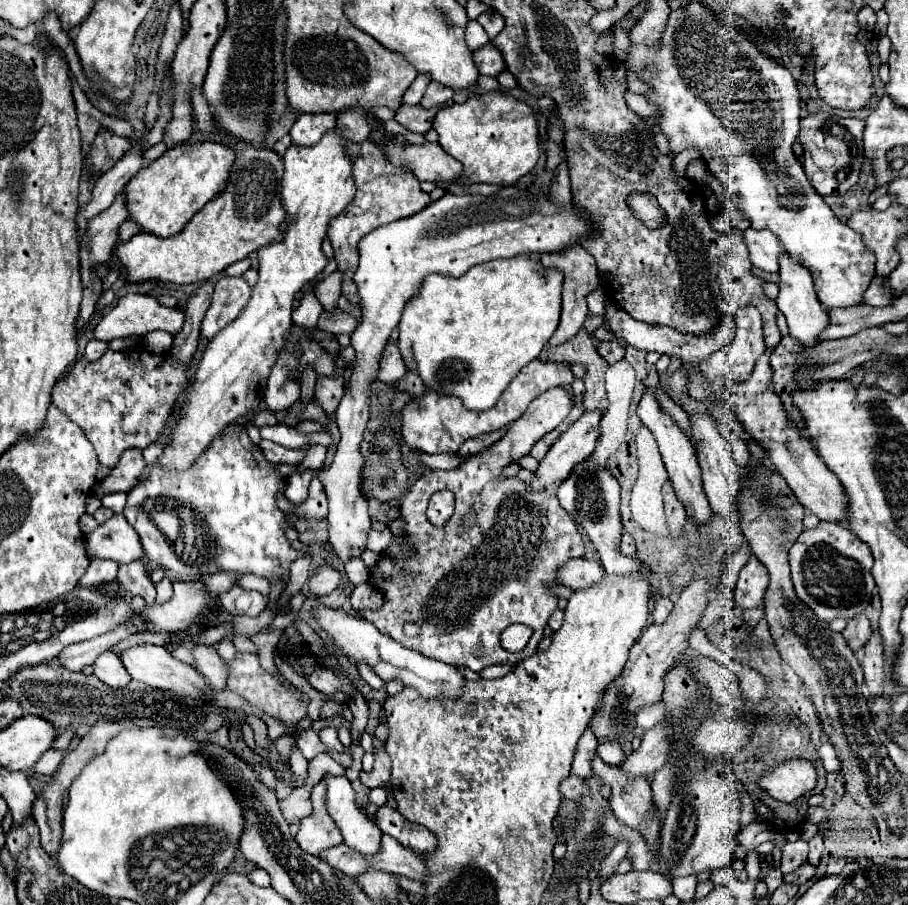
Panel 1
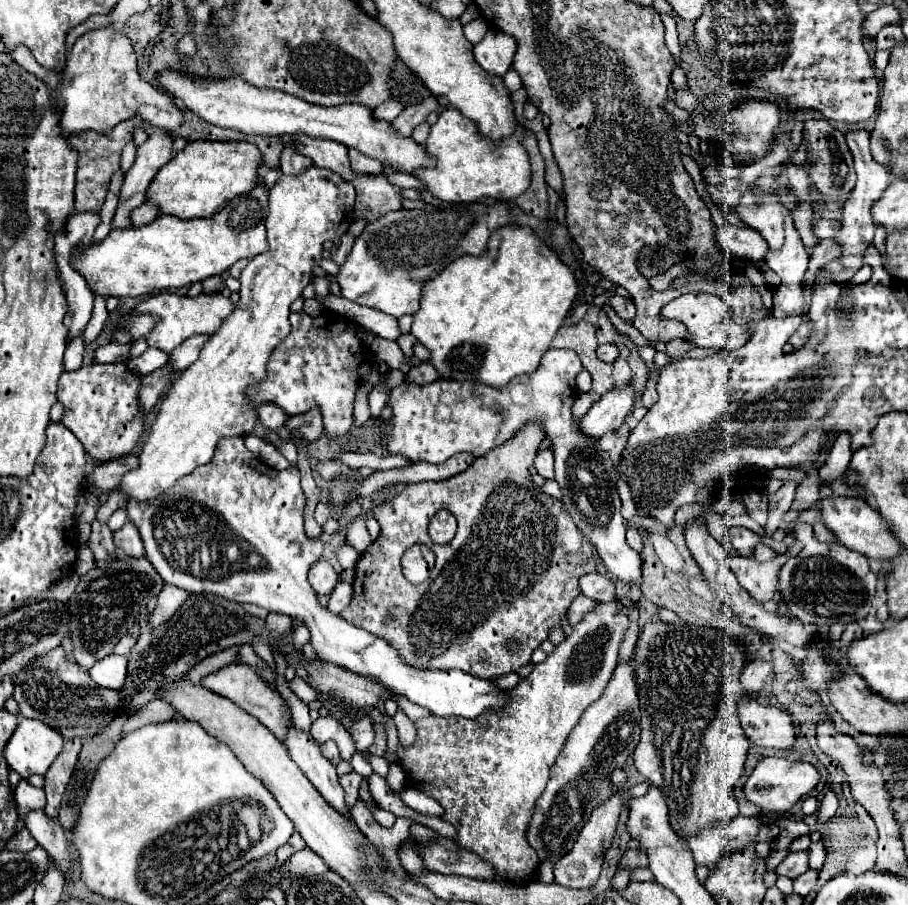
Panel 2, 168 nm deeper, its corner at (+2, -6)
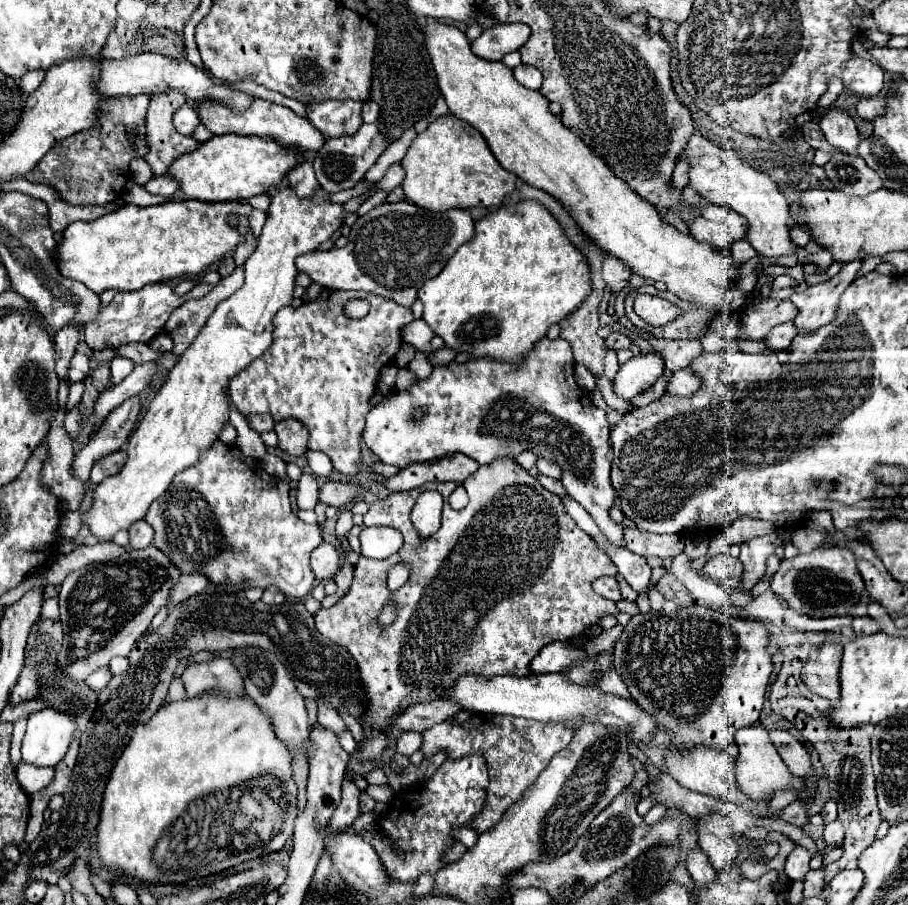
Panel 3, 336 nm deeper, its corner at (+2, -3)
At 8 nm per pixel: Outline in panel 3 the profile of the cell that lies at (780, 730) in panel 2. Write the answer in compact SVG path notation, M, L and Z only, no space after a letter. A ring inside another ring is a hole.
M766 729L768 737L776 745L780 757L784 757L784 763L792 769L794 775L806 777L810 773L810 755L806 747L788 731L788 729Z

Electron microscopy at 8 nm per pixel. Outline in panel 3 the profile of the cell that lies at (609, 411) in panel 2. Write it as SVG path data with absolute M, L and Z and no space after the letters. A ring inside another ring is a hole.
M658 353L648 355L634 355L630 361L620 365L612 389L622 399L632 399L644 391L648 391L654 381L662 375L664 361Z

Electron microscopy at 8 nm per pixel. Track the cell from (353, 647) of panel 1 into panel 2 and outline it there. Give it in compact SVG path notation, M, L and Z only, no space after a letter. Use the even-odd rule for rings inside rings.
M242 436L224 438L218 442L214 458L198 466L194 474L176 482L176 486L150 502L128 506L128 518L142 534L146 556L166 584L184 588L188 592L212 592L232 602L248 602L266 608L268 612L286 614L310 628L310 642L316 656L334 662L350 672L378 680L382 686L406 696L410 702L428 708L436 716L460 716L474 720L490 712L502 712L510 702L508 690L498 688L492 680L484 680L462 670L416 670L402 662L398 652L386 644L384 638L356 628L332 614L314 598L314 588L308 582L308 568L322 558L324 544L320 538L310 538L304 532L304 494L300 488L298 468L274 470L256 458L246 446Z

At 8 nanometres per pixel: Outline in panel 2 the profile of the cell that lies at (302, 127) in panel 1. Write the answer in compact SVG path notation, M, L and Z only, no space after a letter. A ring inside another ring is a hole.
M286 144L286 148L282 150L282 158L280 158L280 170L288 176L296 176L306 172L306 168L312 166L312 160L308 156L300 156L298 152L294 152L292 144Z

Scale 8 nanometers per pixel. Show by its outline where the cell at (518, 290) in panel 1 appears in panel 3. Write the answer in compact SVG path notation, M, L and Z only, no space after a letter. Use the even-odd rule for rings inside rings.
M520 201L520 203L514 203L514 205L500 207L500 209L492 211L490 215L486 215L484 219L476 221L476 235L474 235L474 239L468 241L468 243L464 243L464 245L450 257L450 261L446 263L446 267L442 269L440 275L436 275L434 279L428 279L428 281L418 289L418 299L424 303L424 321L428 323L428 327L430 327L438 337L444 339L444 343L446 343L448 347L452 347L452 349L458 351L458 353L466 353L466 355L470 355L472 359L490 357L490 359L494 359L494 361L510 363L510 365L520 367L520 365L526 361L528 353L534 349L534 345L536 345L540 339L546 337L548 329L550 329L554 323L560 323L566 315L570 315L570 313L586 299L588 293L590 293L590 269L588 269L582 253L568 241L568 237L564 235L562 227L558 225L558 221L556 221L540 203L536 203L536 201ZM470 321L472 321L472 323L474 323L474 321L478 321L478 323L492 323L494 327L492 327L492 329L484 329L484 327L478 329L478 327L476 327L476 329L468 331L468 327L472 325Z

